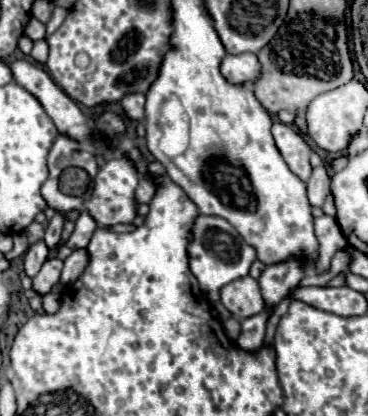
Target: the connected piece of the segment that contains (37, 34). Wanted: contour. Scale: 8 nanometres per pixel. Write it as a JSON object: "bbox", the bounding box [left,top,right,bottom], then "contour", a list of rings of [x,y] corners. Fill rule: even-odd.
{"bbox":[25,18,45,42],"contour":[[[31,18],[27,28],[25,28],[25,34],[35,42],[35,40],[43,40],[45,38],[45,24],[39,22],[37,18]]]}

